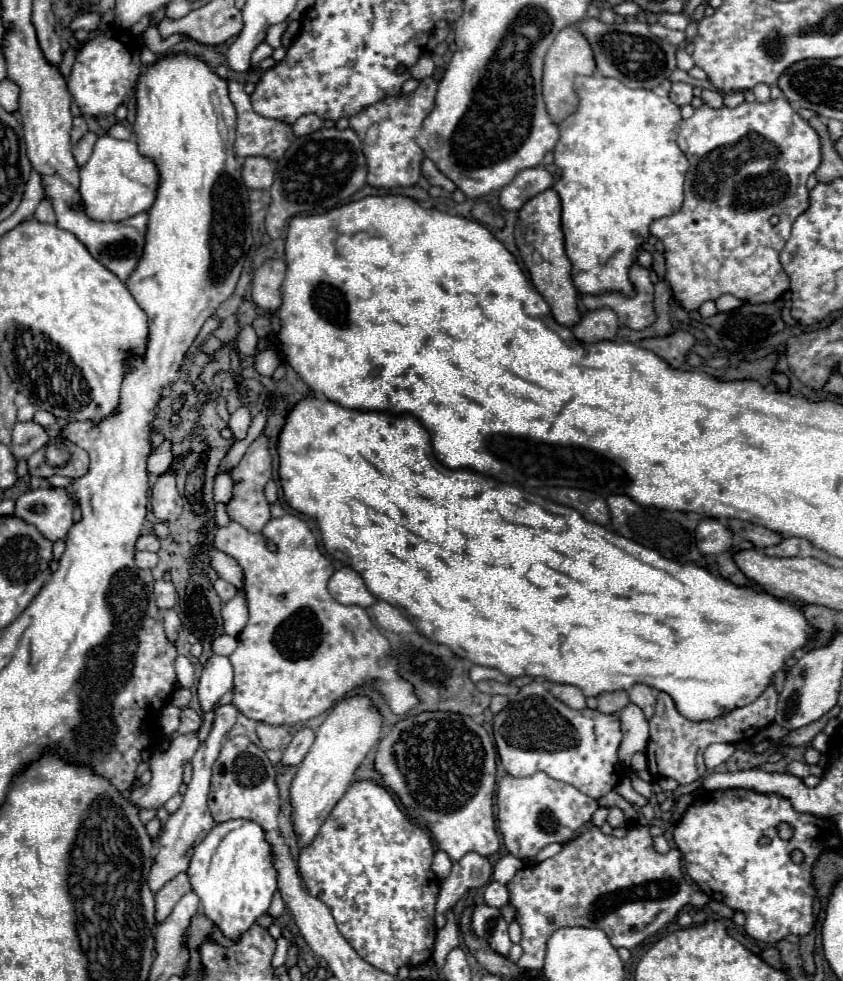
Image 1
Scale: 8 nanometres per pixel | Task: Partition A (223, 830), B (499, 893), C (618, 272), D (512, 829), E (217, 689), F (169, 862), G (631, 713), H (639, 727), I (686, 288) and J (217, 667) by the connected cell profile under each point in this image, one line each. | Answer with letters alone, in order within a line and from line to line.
A
B
C
D
E J
F
G H
I

